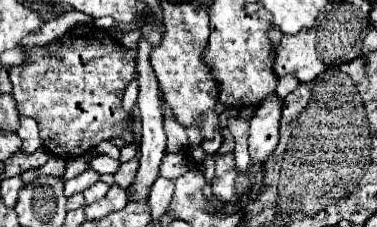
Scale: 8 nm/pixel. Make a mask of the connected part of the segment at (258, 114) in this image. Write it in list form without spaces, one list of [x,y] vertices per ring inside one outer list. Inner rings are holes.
[[[271,94],[255,110],[249,128],[249,154],[255,162],[265,162],[279,142],[279,120],[281,120],[281,98]]]

